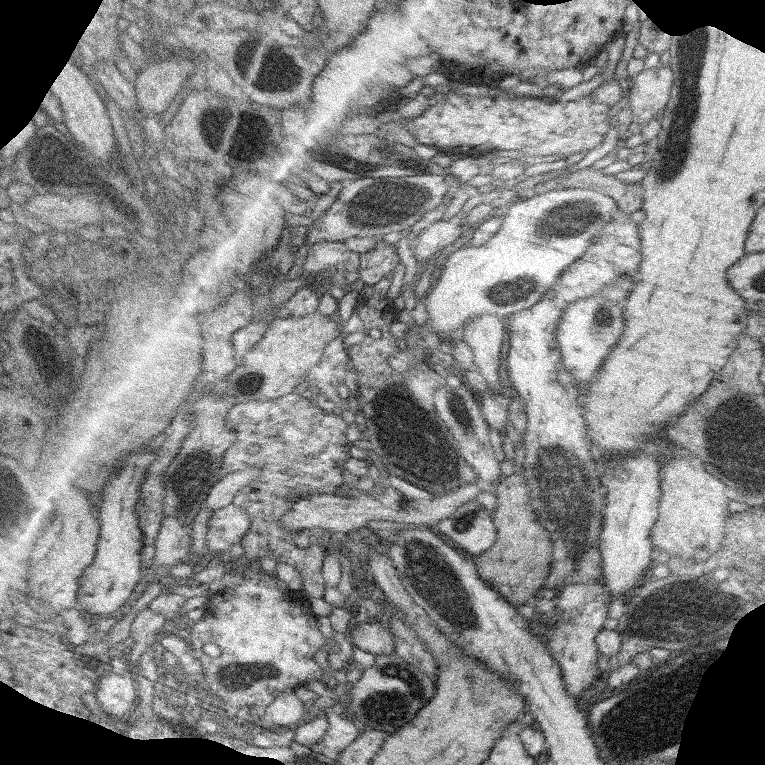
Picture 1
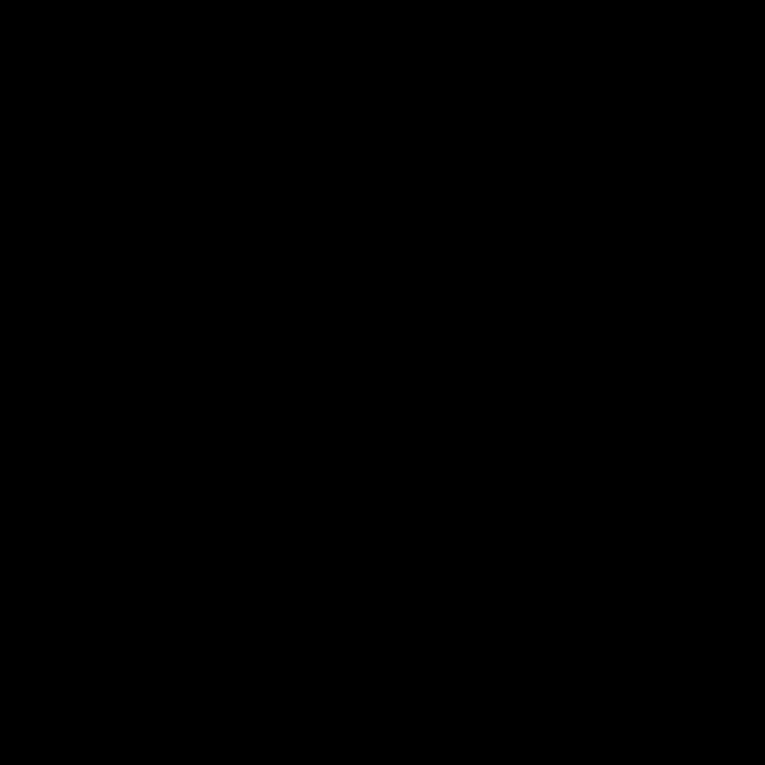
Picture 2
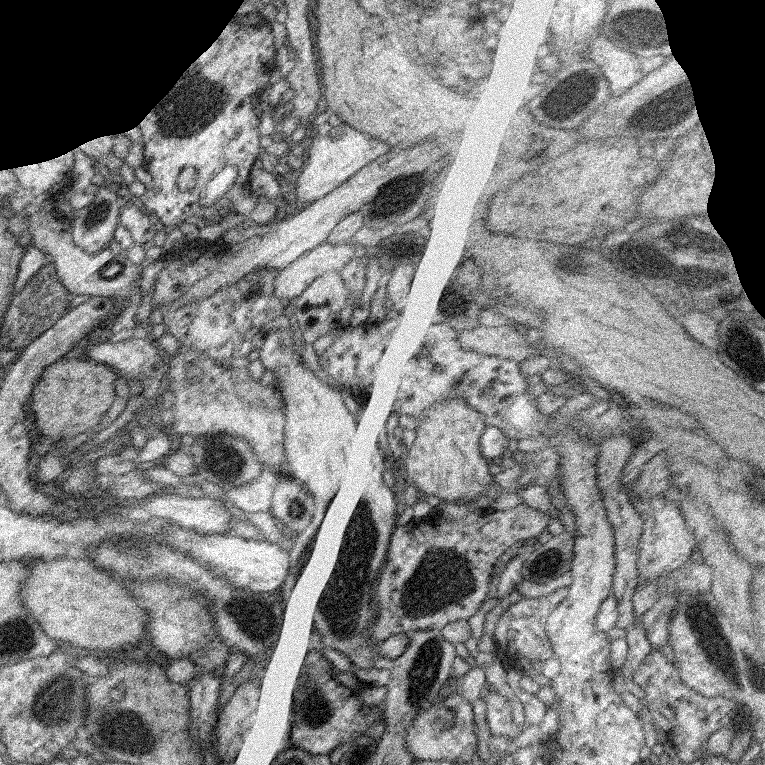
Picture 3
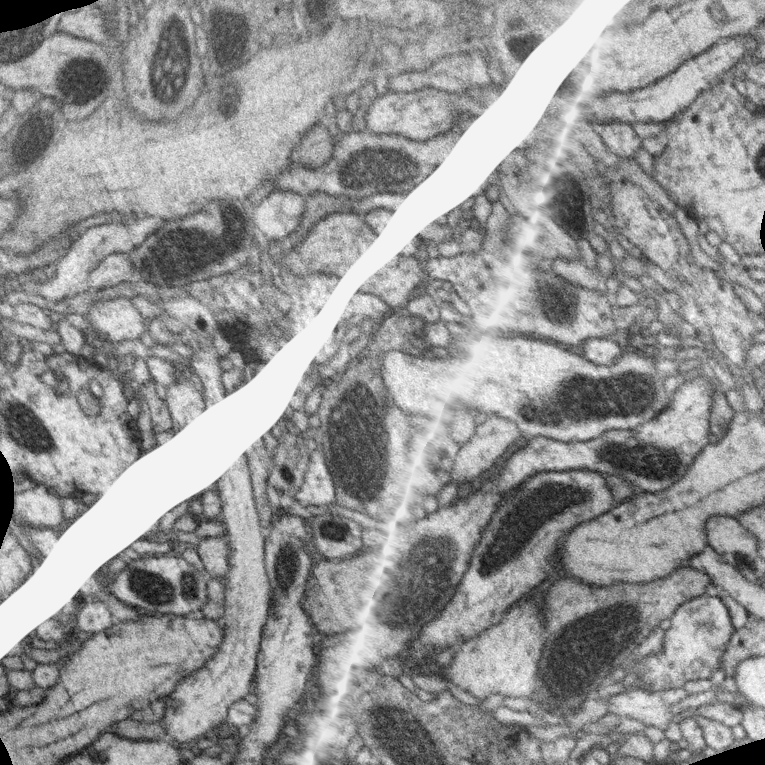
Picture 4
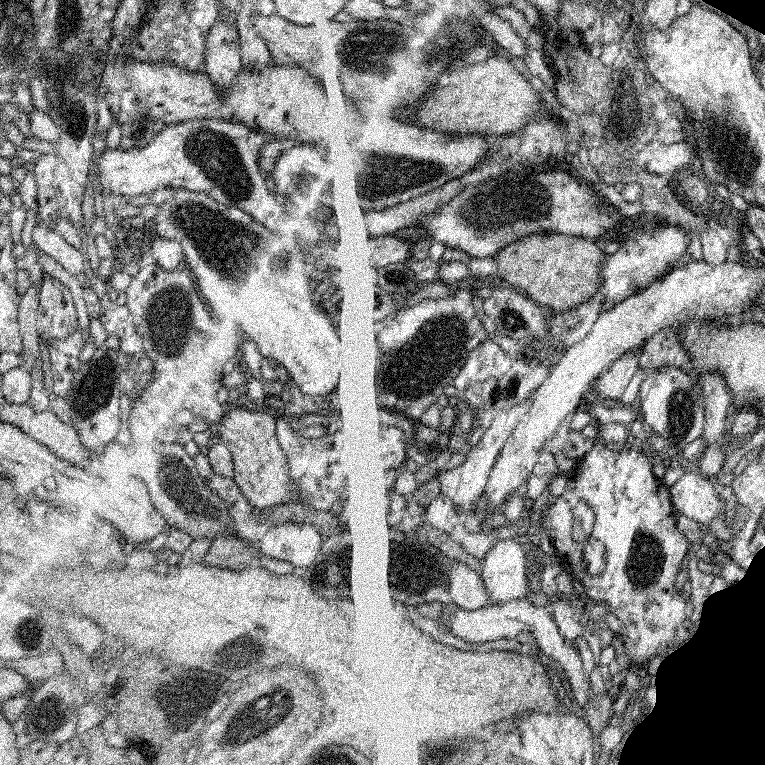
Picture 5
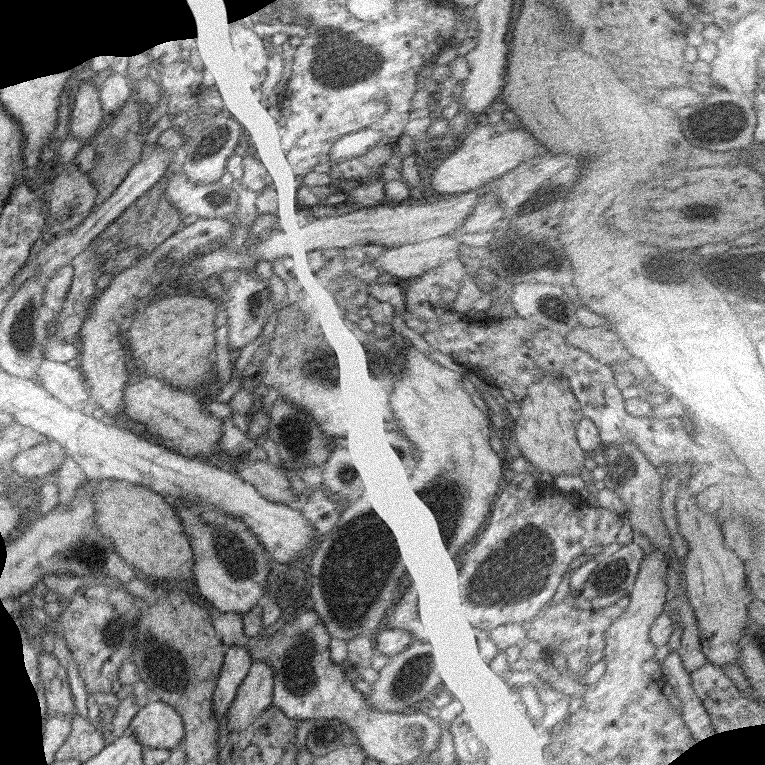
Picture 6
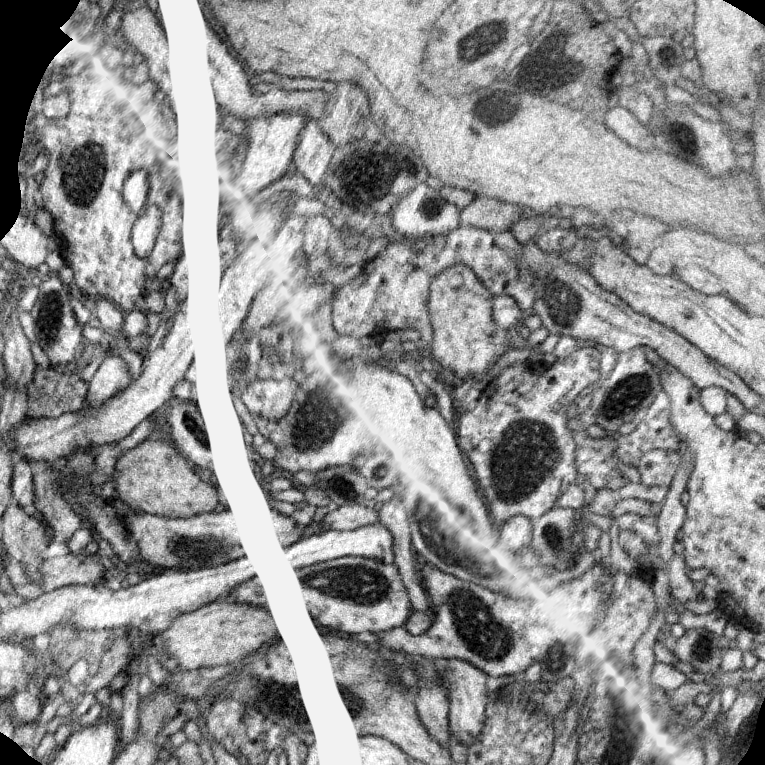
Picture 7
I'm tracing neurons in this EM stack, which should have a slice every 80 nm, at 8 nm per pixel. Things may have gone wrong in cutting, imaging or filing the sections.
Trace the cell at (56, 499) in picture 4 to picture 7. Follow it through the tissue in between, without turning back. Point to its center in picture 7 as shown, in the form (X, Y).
(26, 247)

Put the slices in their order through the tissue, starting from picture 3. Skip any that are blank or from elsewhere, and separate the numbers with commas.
3, 6, 7, 5, 4, 1

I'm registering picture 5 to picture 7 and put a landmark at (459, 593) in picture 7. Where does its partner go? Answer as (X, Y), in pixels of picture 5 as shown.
(236, 192)

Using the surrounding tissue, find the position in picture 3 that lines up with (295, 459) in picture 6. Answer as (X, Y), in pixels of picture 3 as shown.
(237, 494)

